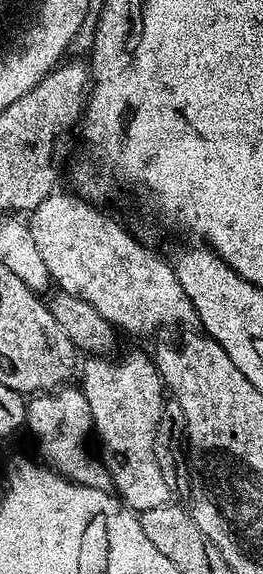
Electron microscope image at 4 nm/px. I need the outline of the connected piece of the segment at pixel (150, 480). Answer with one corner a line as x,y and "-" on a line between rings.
127,352
120,360
107,359
111,358
96,355
81,368
81,387
93,414
94,435
101,449
101,459
111,475
114,495
126,507
136,514
155,510
172,499
171,488
163,477
163,468
155,453
155,443
161,440
165,385
148,353
146,356
143,352

